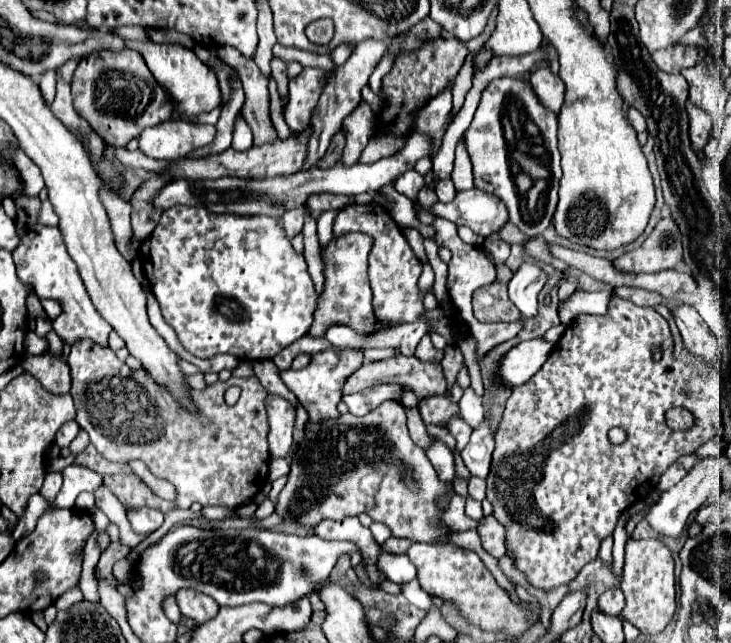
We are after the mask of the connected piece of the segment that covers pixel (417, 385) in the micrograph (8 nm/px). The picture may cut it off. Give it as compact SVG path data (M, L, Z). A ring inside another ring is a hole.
M395 356L395 358L389 358L389 360L379 360L379 362L369 362L369 364L363 364L359 370L355 370L355 374L351 374L345 384L343 384L343 394L355 394L355 392L361 392L365 388L373 388L373 386L379 386L379 384L401 384L401 386L407 386L415 392L417 400L425 400L425 398L431 398L431 396L441 396L445 394L445 376L443 376L443 370L441 370L441 364L431 364L431 362L421 362L417 360L415 356Z

